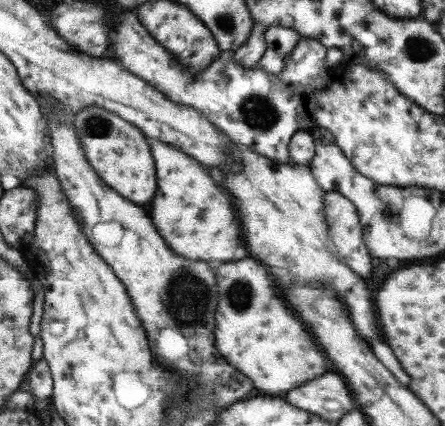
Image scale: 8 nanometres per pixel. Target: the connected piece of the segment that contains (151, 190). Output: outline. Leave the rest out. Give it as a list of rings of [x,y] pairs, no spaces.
[[[95,105],[86,106],[77,112],[72,124],[88,161],[109,186],[138,205],[147,204],[156,197],[159,188],[156,162],[151,156],[152,146],[136,124],[131,124],[105,107]]]

